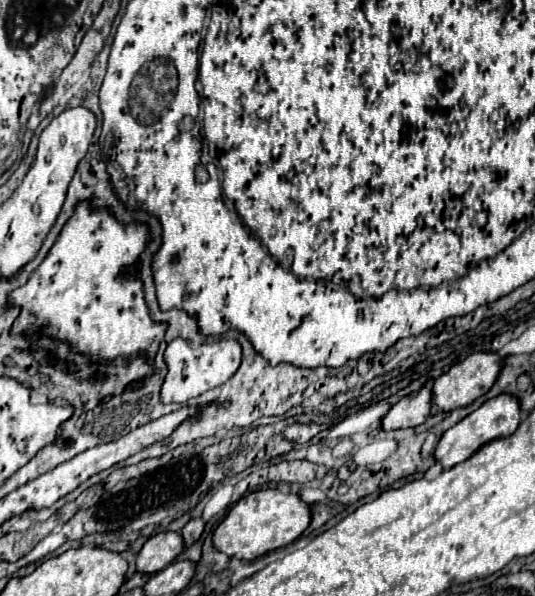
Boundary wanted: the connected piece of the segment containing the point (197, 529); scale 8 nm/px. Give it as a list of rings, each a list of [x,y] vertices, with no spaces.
[[[192,518],[184,528],[182,528],[182,538],[184,538],[184,546],[190,548],[202,534],[204,530],[204,522],[200,518]]]

